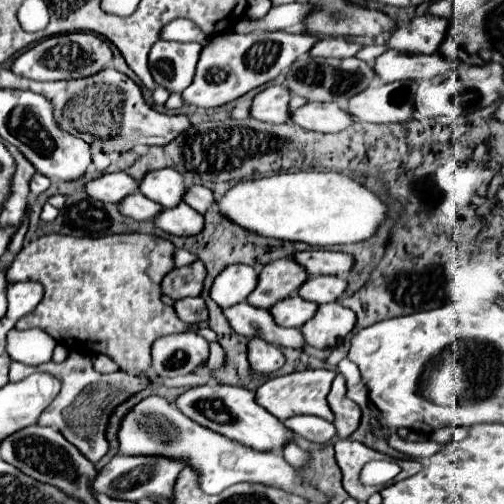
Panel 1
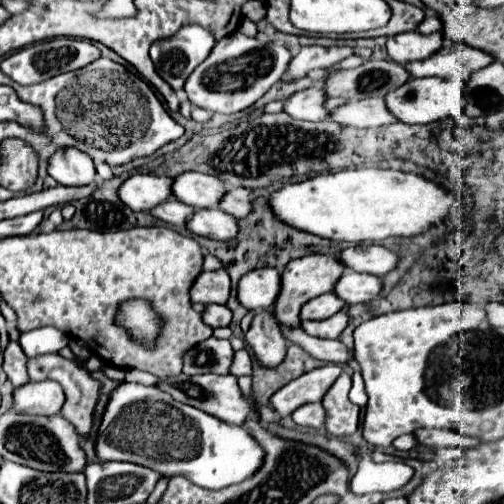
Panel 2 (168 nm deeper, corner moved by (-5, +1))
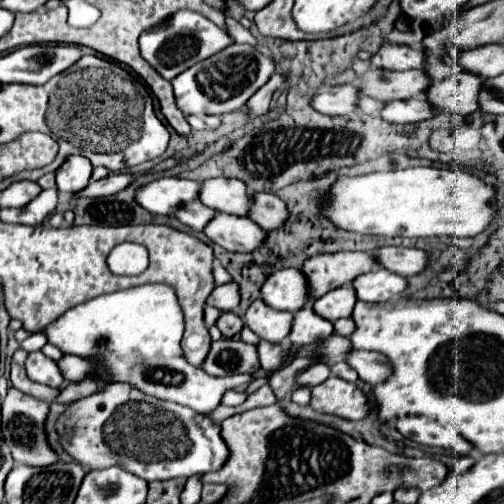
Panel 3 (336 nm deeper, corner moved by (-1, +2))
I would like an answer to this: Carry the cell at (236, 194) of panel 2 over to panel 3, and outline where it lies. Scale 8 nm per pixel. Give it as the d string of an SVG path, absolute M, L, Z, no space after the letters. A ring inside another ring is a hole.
M253 193L247 217L261 229L269 231L283 225L283 221L287 219L287 209L285 203L271 193Z

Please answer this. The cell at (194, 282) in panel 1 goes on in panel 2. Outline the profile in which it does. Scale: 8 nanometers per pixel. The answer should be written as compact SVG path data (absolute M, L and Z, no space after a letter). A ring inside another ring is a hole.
M225 270L219 272L203 272L191 286L191 300L209 304L227 304L231 296L231 278L227 278Z

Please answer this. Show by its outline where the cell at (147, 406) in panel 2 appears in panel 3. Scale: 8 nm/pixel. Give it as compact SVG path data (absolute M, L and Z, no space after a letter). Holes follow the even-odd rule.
M107 383L93 395L71 403L59 417L57 431L65 451L83 467L105 469L117 465L145 481L213 473L229 459L227 443L215 421L185 405L145 395L129 383Z

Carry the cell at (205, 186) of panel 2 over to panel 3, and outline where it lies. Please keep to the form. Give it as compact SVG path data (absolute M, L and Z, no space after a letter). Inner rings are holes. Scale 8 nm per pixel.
M215 177L215 179L205 179L201 183L197 199L203 201L205 207L243 217L243 215L247 215L247 203L249 203L251 195L247 193L243 181Z

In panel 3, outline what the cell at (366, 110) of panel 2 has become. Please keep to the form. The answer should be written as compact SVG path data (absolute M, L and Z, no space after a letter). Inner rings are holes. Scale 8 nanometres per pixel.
M397 99L385 103L385 107L377 113L379 119L387 123L417 123L423 119L429 119L433 115L431 105L421 99Z

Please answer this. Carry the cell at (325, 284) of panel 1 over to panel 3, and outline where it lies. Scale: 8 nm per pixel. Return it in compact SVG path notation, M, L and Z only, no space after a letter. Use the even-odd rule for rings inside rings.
M377 267L369 273L363 273L361 277L355 277L351 287L355 289L355 295L359 301L383 303L383 301L399 297L401 291L407 287L407 281L405 277L399 277L397 273Z

